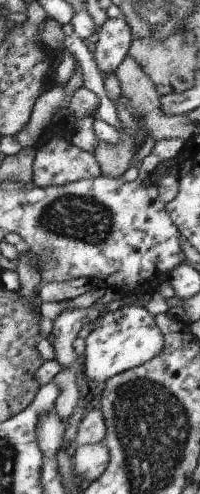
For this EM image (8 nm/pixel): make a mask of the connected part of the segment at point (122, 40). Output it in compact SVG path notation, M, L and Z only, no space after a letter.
M121 16L116 19L108 18L98 29L98 33L93 59L105 79L105 75L115 73L123 59L128 56L132 35L129 25Z

